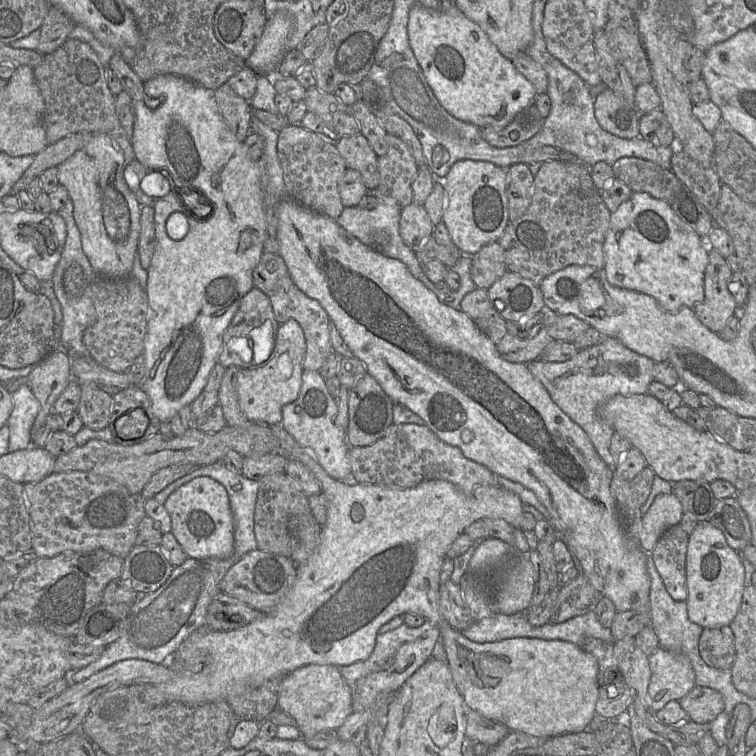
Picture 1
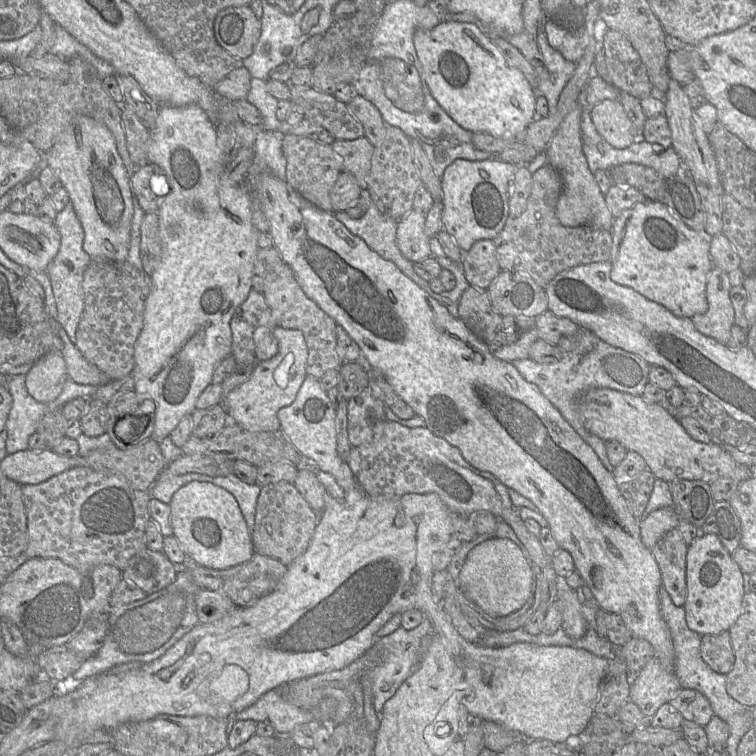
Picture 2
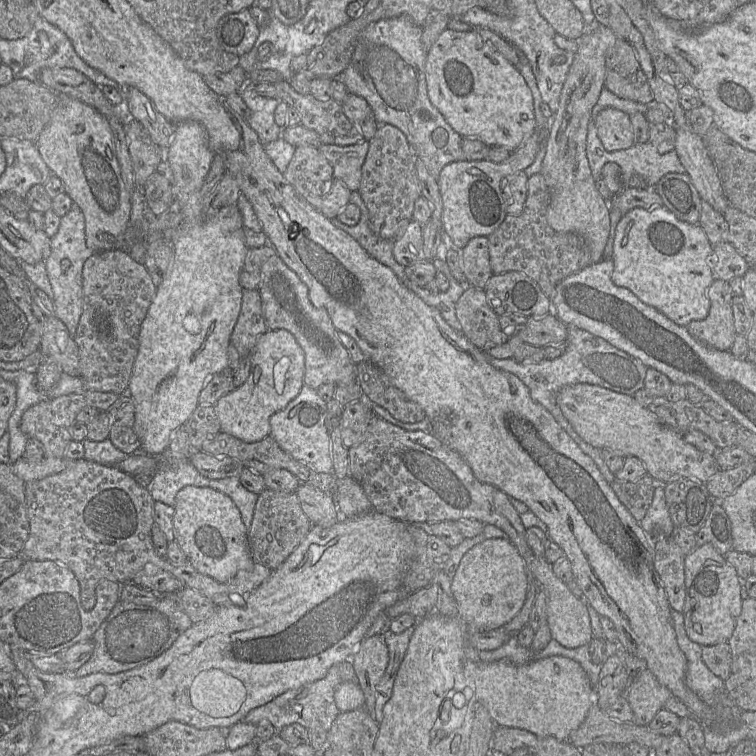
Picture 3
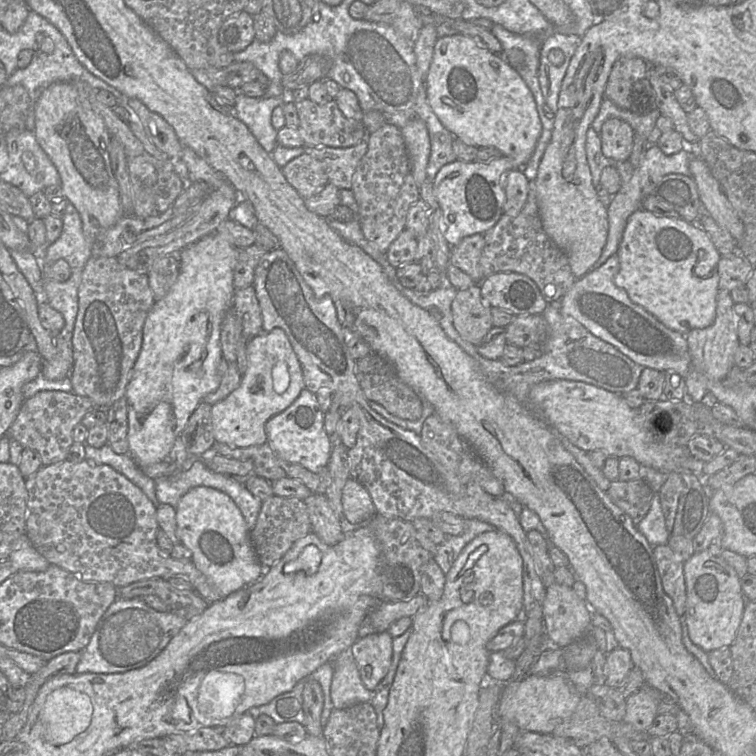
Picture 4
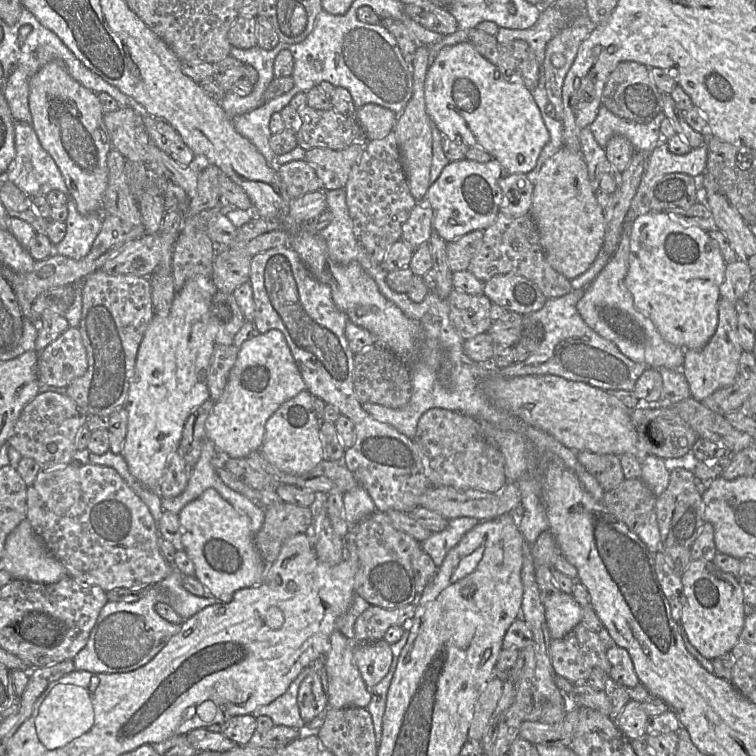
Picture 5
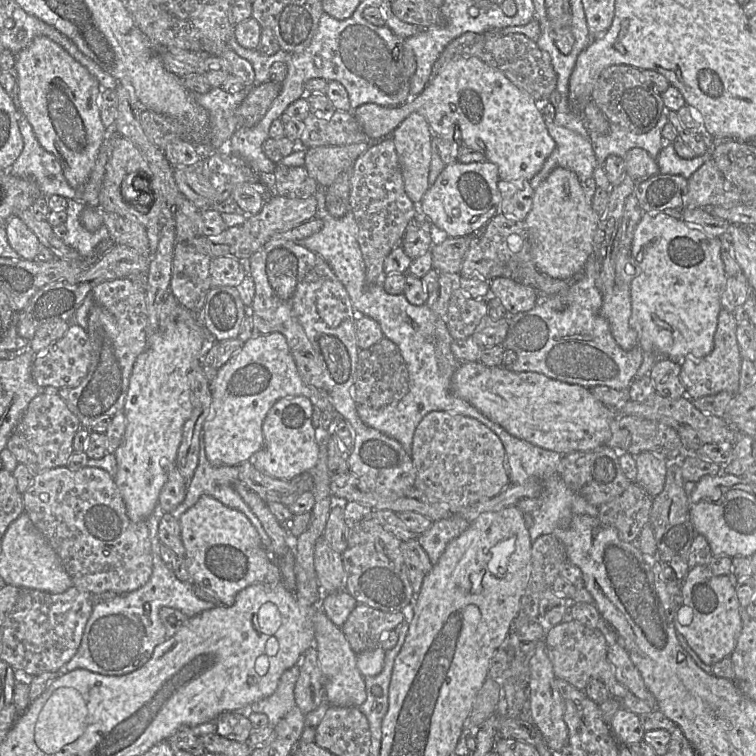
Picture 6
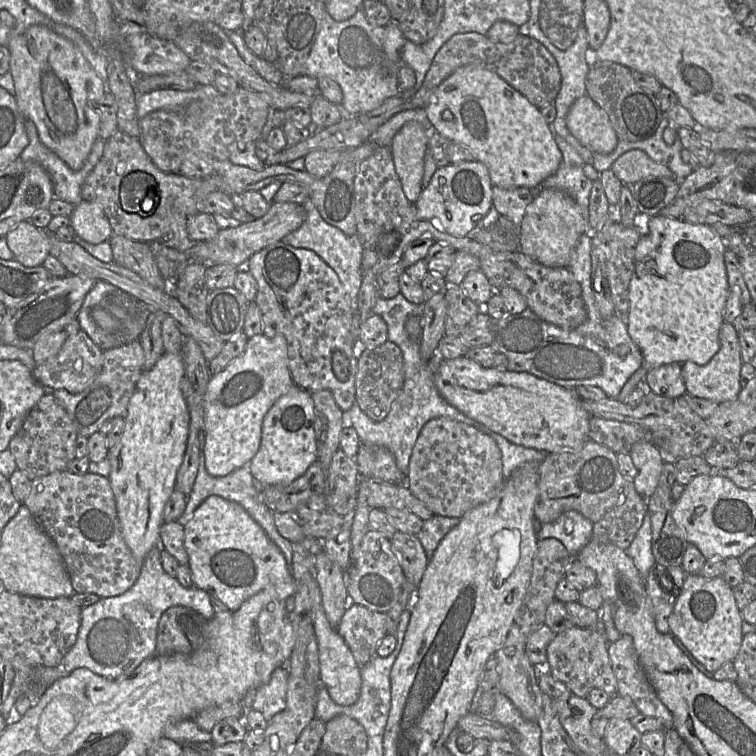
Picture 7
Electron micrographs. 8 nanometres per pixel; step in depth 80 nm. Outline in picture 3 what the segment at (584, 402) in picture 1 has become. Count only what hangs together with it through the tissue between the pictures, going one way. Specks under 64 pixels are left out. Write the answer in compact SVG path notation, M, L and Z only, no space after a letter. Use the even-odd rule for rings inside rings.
M567 325L567 331L567 348L558 358L553 360L544 359L539 363L533 364L518 363L512 358L490 359L490 363L496 369L514 374L527 386L532 399L552 414L558 424L577 443L579 448L594 461L604 479L611 485L615 480L615 476L605 463L601 450L586 443L574 431L557 404L557 395L567 385L587 383L633 396L634 393L644 387L644 379L648 367L639 359L612 346L606 340L590 332L569 325Z

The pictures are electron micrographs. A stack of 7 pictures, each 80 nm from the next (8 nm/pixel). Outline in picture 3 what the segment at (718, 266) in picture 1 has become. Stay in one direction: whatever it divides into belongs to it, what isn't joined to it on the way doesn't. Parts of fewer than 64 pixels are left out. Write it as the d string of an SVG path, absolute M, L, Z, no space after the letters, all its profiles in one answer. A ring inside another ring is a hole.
M714 279L708 289L710 310L703 320L691 321L688 332L696 340L721 351L730 351L736 331L732 310L733 293L728 281Z

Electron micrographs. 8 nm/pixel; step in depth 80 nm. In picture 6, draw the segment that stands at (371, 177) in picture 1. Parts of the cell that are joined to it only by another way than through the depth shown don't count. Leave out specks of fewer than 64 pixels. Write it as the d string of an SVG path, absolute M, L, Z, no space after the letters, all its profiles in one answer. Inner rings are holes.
M368 141L350 145L308 148L304 166L309 175L324 189L332 185L341 173L352 168L355 160L368 148Z

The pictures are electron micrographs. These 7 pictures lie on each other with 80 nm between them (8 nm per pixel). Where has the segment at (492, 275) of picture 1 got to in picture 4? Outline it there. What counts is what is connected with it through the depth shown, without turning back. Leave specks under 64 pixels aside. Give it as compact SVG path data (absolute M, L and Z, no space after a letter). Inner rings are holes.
M476 233L462 239L458 245L452 245L451 263L467 273L476 284L483 279L480 258L485 246L483 233Z

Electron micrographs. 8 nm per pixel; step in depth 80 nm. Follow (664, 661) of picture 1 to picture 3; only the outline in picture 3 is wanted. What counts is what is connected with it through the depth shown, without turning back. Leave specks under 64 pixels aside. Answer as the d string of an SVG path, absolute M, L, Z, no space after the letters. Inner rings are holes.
M646 669L629 687L627 701L634 714L633 722L648 726L655 715L664 709L671 691L660 684L654 674Z

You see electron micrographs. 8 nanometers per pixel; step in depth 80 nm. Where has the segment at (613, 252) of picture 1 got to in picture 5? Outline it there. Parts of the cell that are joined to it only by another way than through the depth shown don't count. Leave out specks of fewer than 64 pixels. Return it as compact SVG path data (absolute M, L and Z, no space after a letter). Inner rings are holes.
M665 212L639 215L632 223L629 268L624 283L633 297L635 308L649 318L667 342L685 349L701 349L713 336L718 324L720 286L727 263L718 243L698 226L685 226Z

